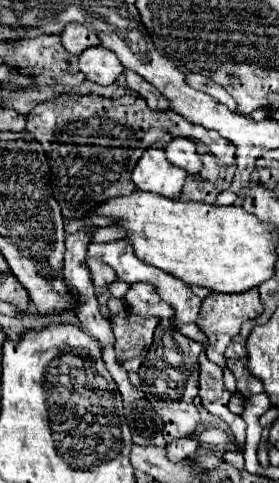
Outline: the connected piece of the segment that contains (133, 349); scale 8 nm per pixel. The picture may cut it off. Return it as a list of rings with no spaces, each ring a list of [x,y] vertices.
[[[122,312],[108,314],[108,322],[112,322],[112,330],[116,334],[116,358],[124,370],[136,372],[142,364],[146,350],[150,348],[154,328],[158,326],[158,318],[136,318],[138,322],[128,324],[122,320]]]

